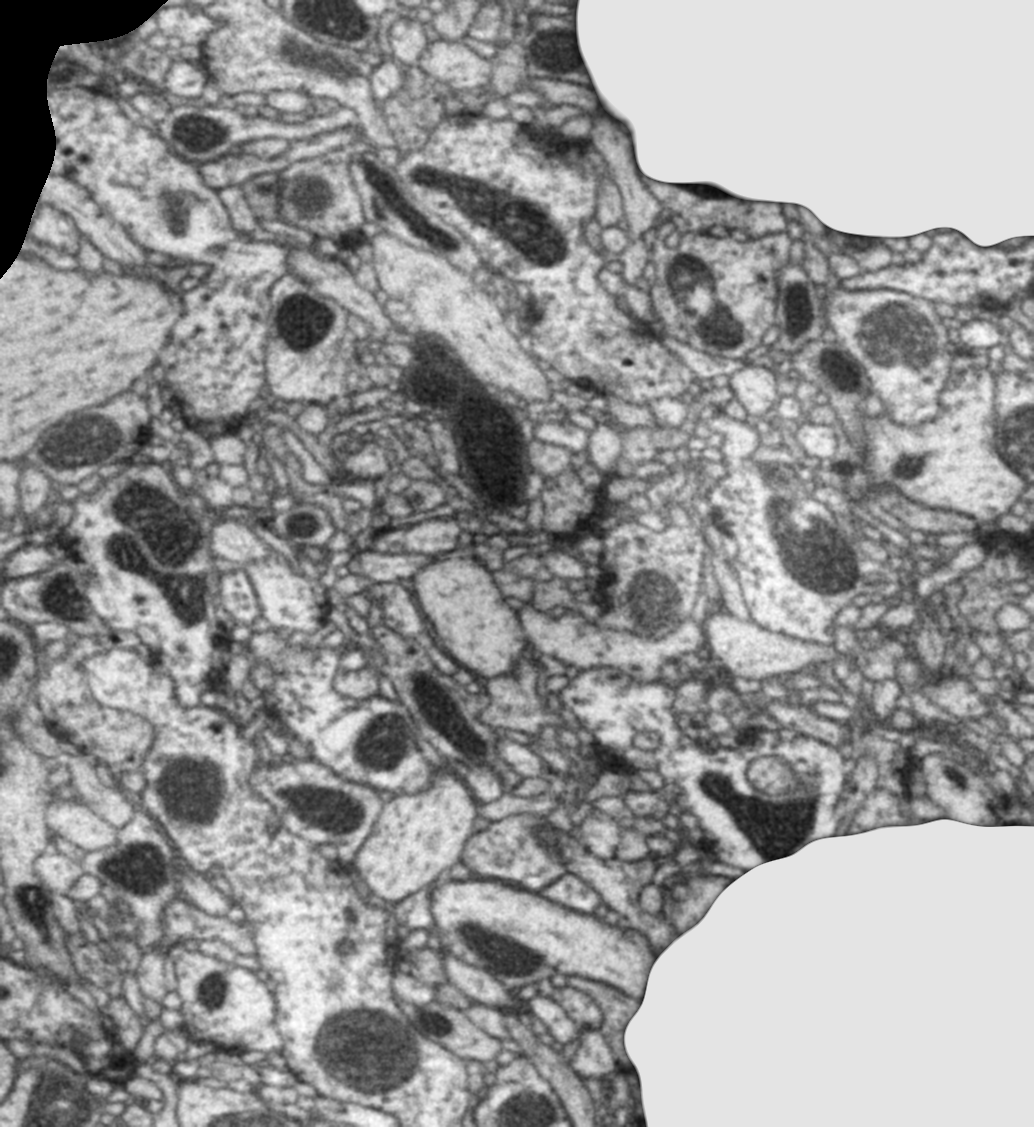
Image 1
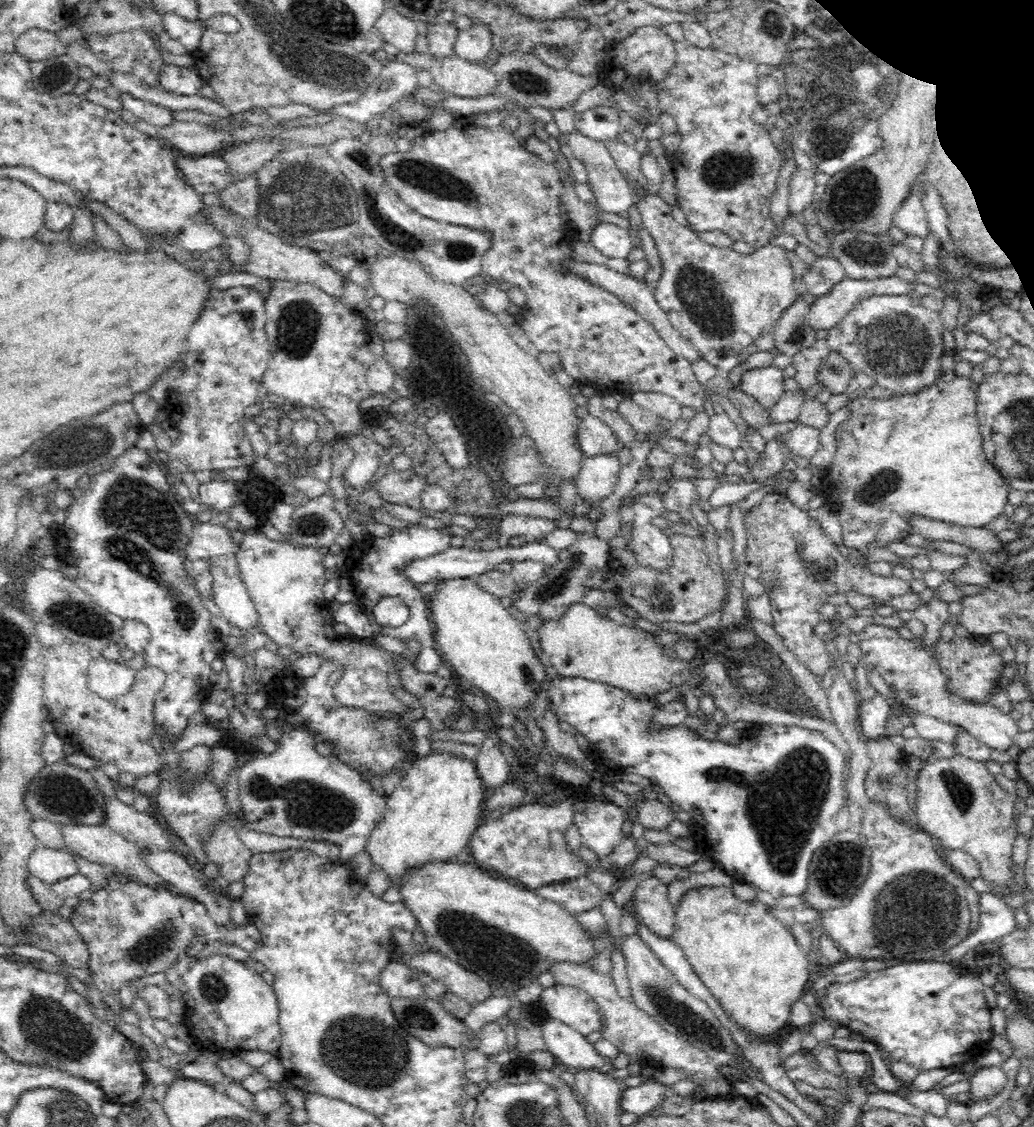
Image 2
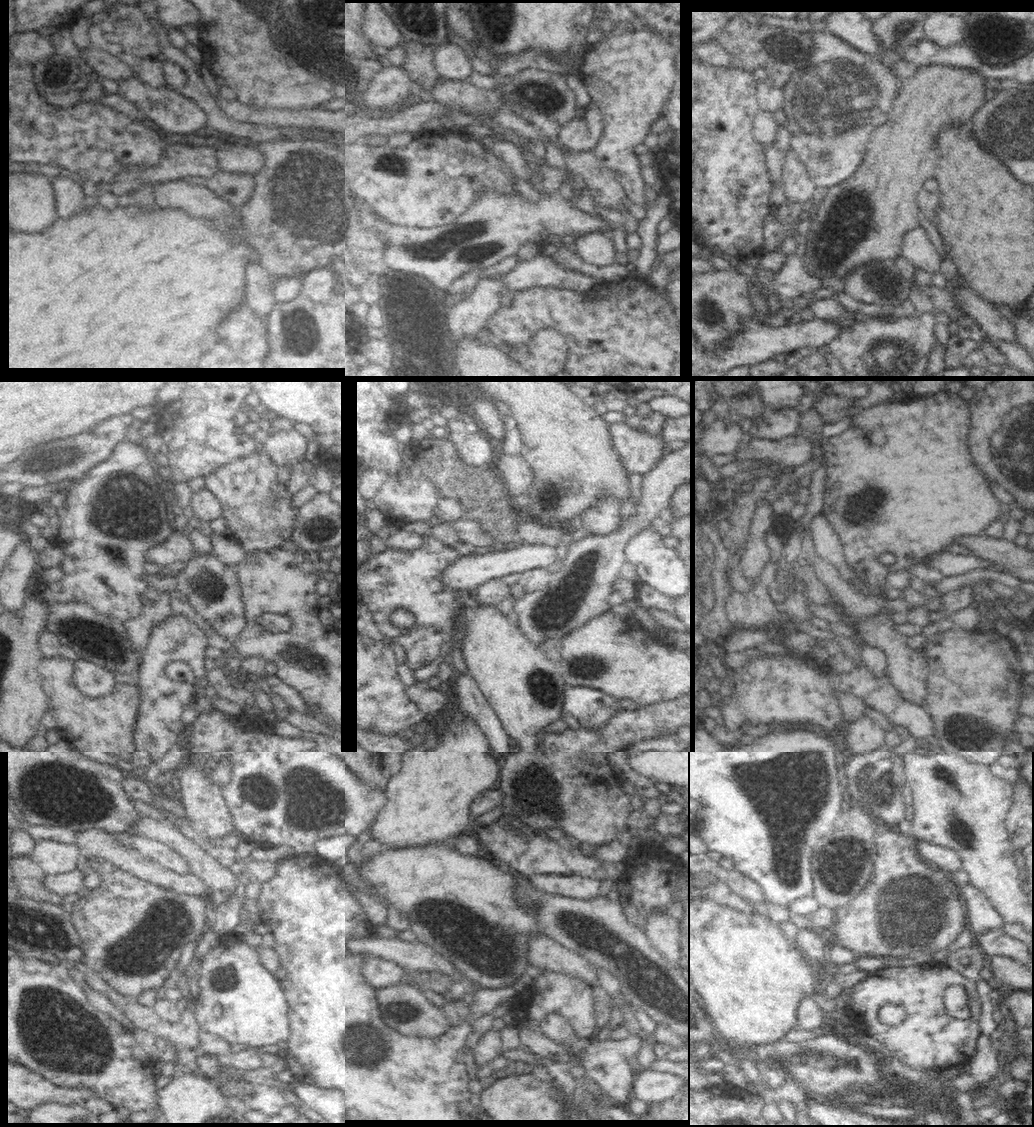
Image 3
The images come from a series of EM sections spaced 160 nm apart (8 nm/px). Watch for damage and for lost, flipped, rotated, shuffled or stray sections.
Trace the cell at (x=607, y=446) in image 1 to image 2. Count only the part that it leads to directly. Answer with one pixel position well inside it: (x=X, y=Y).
(x=597, y=477)

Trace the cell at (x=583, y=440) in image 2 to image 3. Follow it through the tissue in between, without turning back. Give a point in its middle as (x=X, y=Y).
(x=639, y=452)

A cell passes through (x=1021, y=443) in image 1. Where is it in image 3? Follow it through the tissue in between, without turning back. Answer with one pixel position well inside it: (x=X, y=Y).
(x=1033, y=439)

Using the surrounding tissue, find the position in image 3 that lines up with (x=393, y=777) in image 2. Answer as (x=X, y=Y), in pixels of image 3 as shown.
(x=392, y=770)

